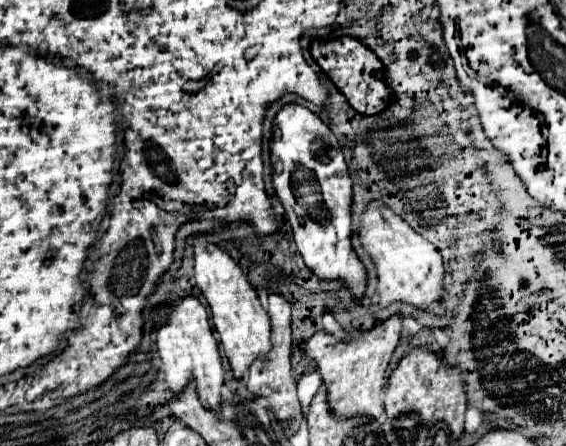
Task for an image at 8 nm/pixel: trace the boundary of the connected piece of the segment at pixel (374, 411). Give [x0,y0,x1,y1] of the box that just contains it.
[304,316,402,420]

